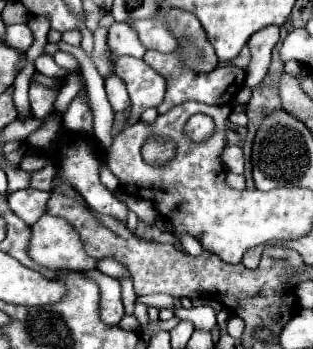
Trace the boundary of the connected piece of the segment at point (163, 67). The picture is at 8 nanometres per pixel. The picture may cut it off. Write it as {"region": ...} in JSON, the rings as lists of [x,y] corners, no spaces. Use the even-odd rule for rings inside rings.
{"region":[[[147,51],[145,53],[145,63],[149,67],[153,67],[157,73],[161,73],[167,79],[167,93],[163,103],[157,107],[159,113],[169,111],[171,107],[175,107],[177,103],[185,103],[185,101],[199,101],[199,103],[231,103],[233,97],[237,95],[239,87],[243,87],[245,81],[245,71],[233,65],[225,65],[225,67],[217,67],[211,73],[195,73],[189,71],[181,65],[179,59],[179,51],[173,53],[159,53],[159,51]]]}

